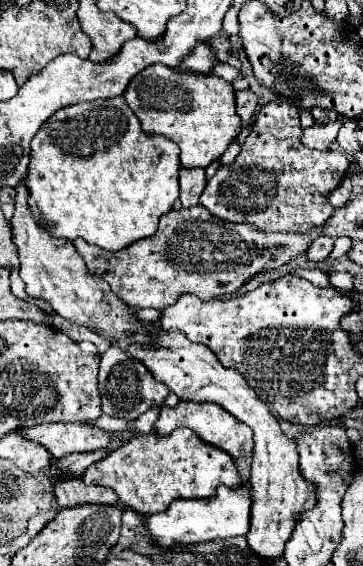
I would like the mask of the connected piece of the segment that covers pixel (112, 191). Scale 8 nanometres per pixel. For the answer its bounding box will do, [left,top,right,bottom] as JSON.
[26,96,180,252]

